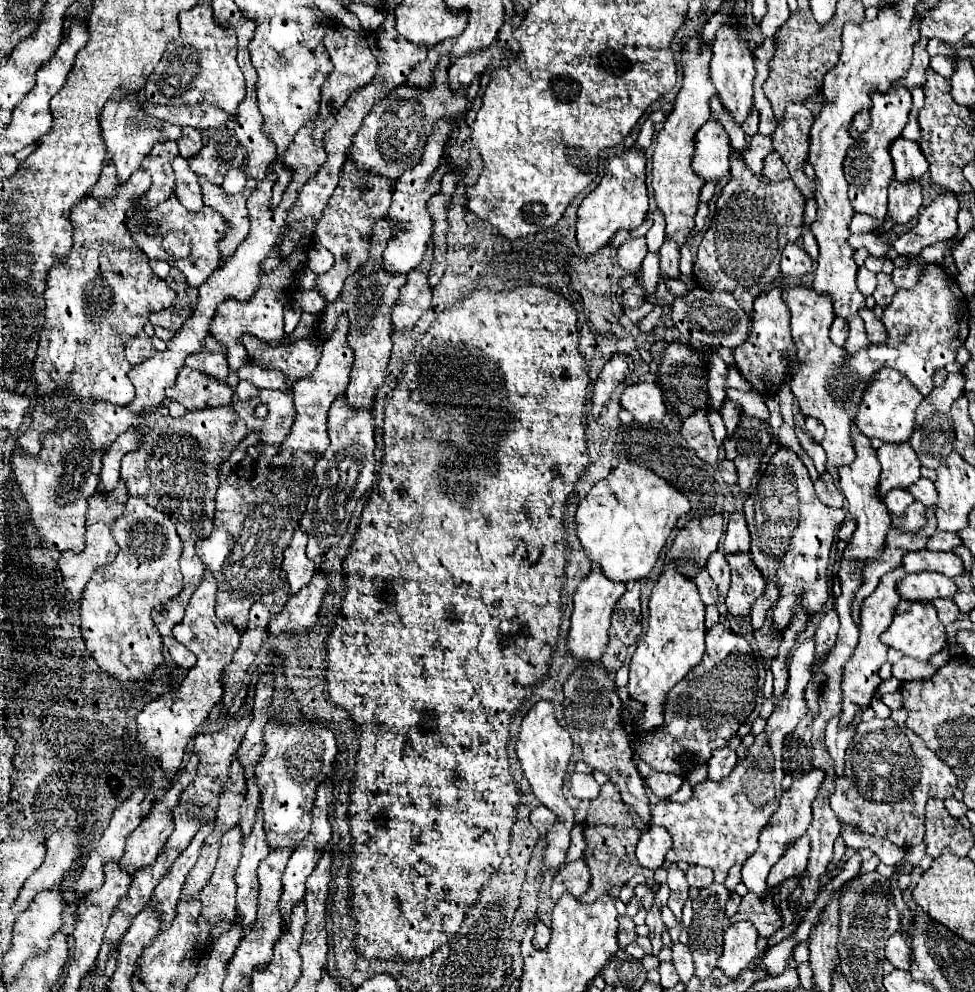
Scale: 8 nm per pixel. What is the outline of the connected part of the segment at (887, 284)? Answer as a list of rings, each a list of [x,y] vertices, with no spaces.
[[[878,274],[878,288],[876,288],[876,292],[874,292],[876,304],[882,306],[882,308],[886,308],[886,306],[892,302],[896,290],[898,290],[898,288],[894,286],[890,274]]]

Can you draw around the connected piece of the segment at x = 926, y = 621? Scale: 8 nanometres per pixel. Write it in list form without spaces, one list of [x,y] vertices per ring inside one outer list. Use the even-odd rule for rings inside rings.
[[[900,600],[898,608],[894,610],[892,624],[880,636],[880,640],[886,646],[904,652],[906,656],[912,656],[912,658],[916,658],[920,662],[928,662],[928,658],[932,654],[936,654],[936,652],[940,652],[944,648],[942,646],[942,634],[946,634],[944,626],[938,620],[936,610],[934,610],[934,606],[930,602],[906,602],[906,600]]]

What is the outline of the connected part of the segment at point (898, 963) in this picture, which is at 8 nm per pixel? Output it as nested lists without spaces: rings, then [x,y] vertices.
[[[900,930],[890,936],[886,944],[886,958],[894,968],[910,970],[910,944],[910,938]]]

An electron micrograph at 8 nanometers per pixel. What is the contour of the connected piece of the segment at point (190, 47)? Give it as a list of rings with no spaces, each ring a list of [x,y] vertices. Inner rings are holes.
[[[196,4],[194,8],[180,14],[180,38],[174,40],[166,48],[166,54],[162,56],[160,64],[154,68],[154,72],[150,74],[150,78],[144,86],[144,96],[148,102],[154,102],[154,104],[210,102],[210,104],[222,106],[222,110],[230,110],[234,114],[234,110],[246,96],[244,76],[236,62],[236,32],[232,26],[222,26],[216,22],[210,4]]]

